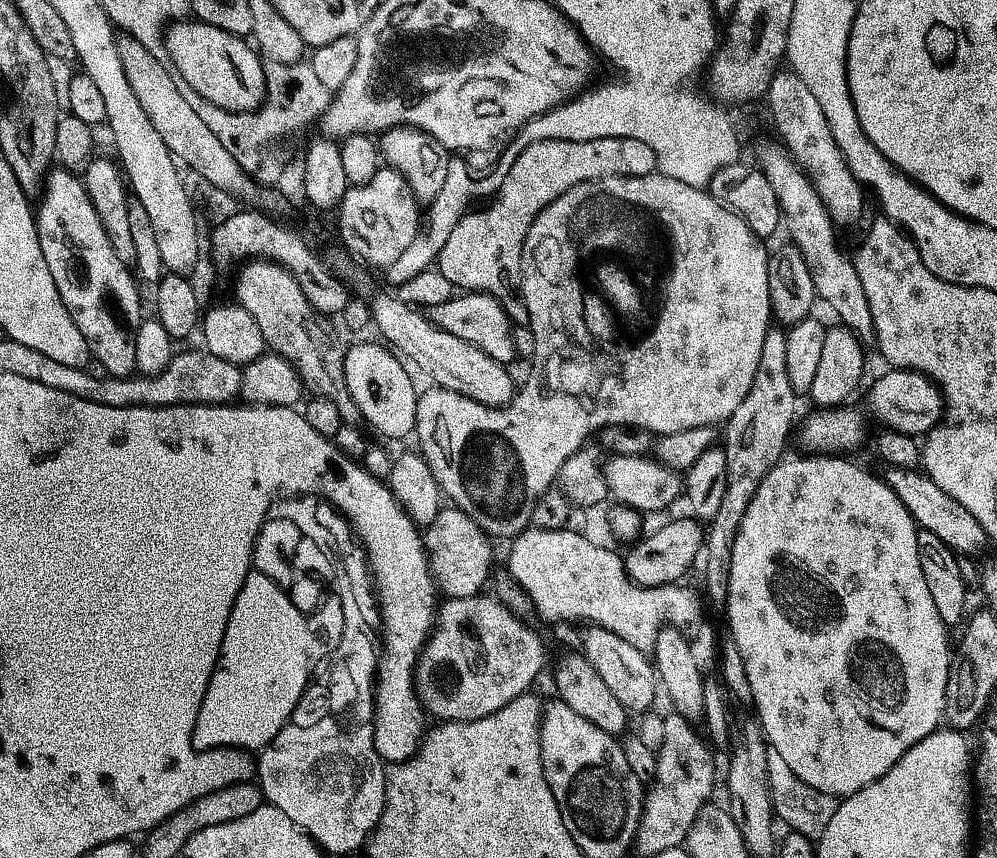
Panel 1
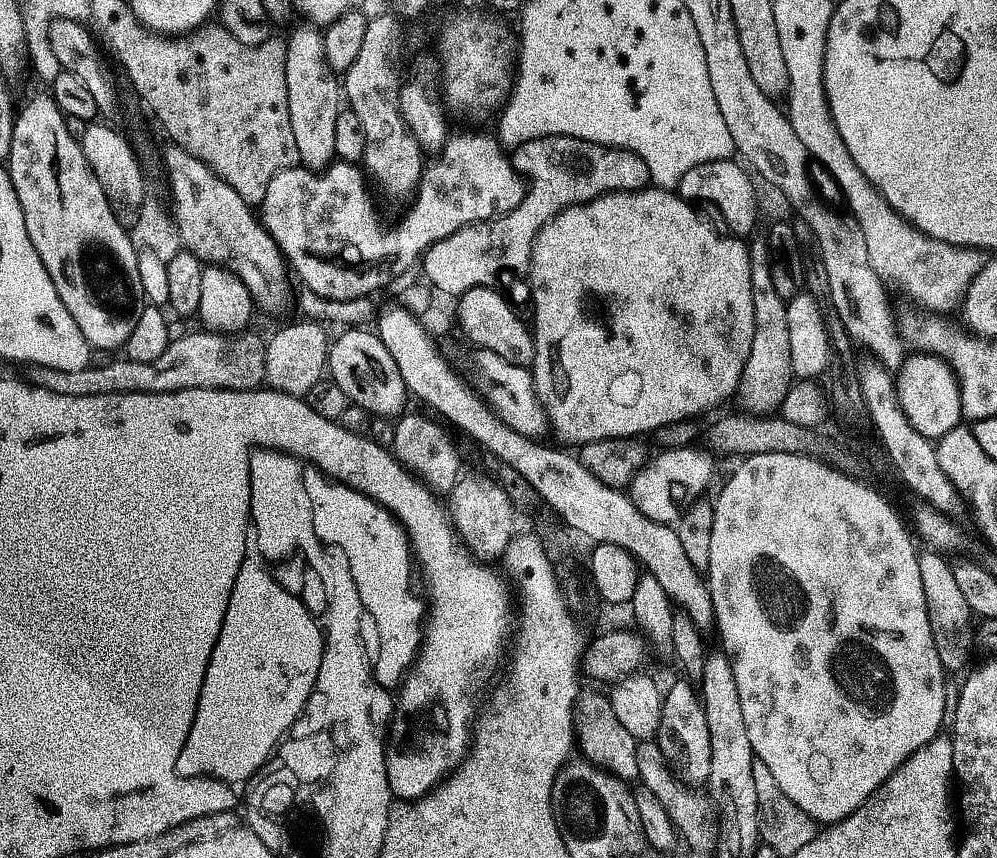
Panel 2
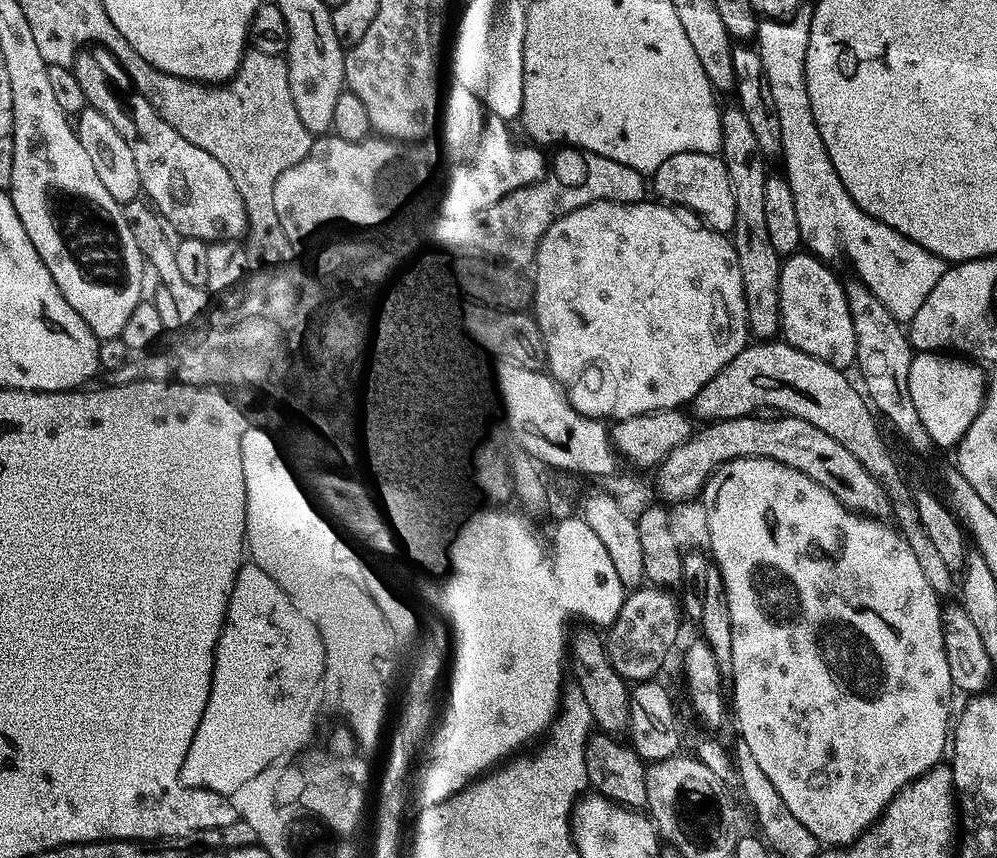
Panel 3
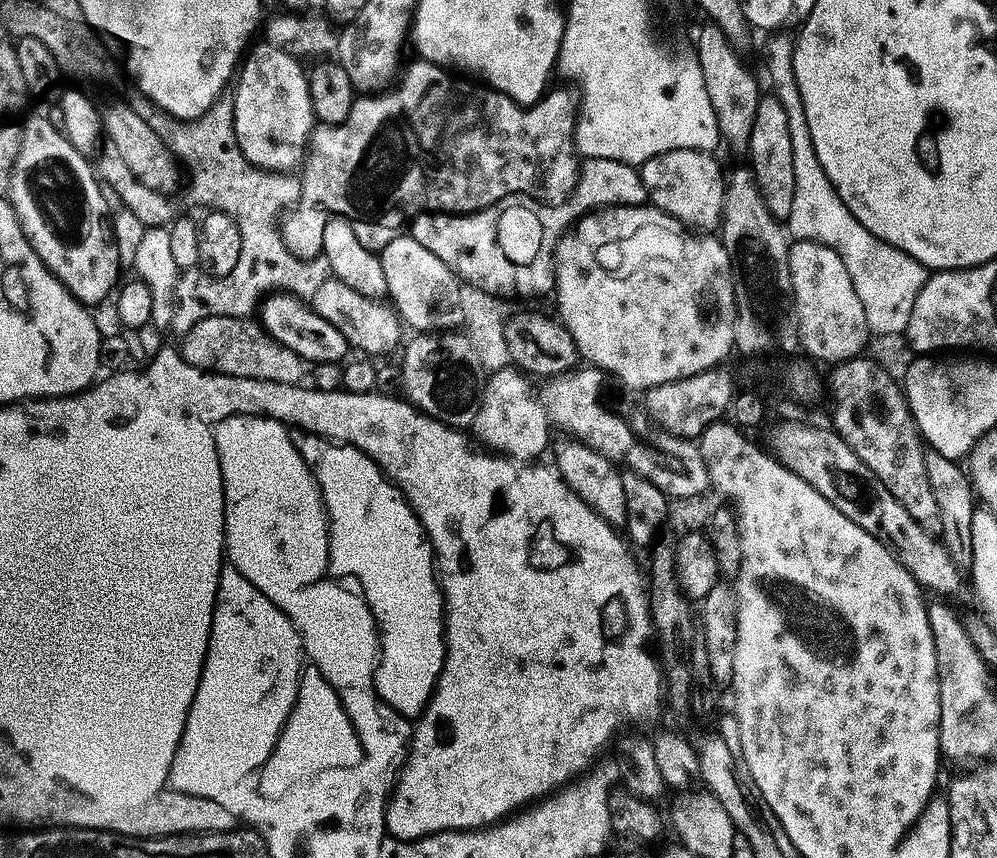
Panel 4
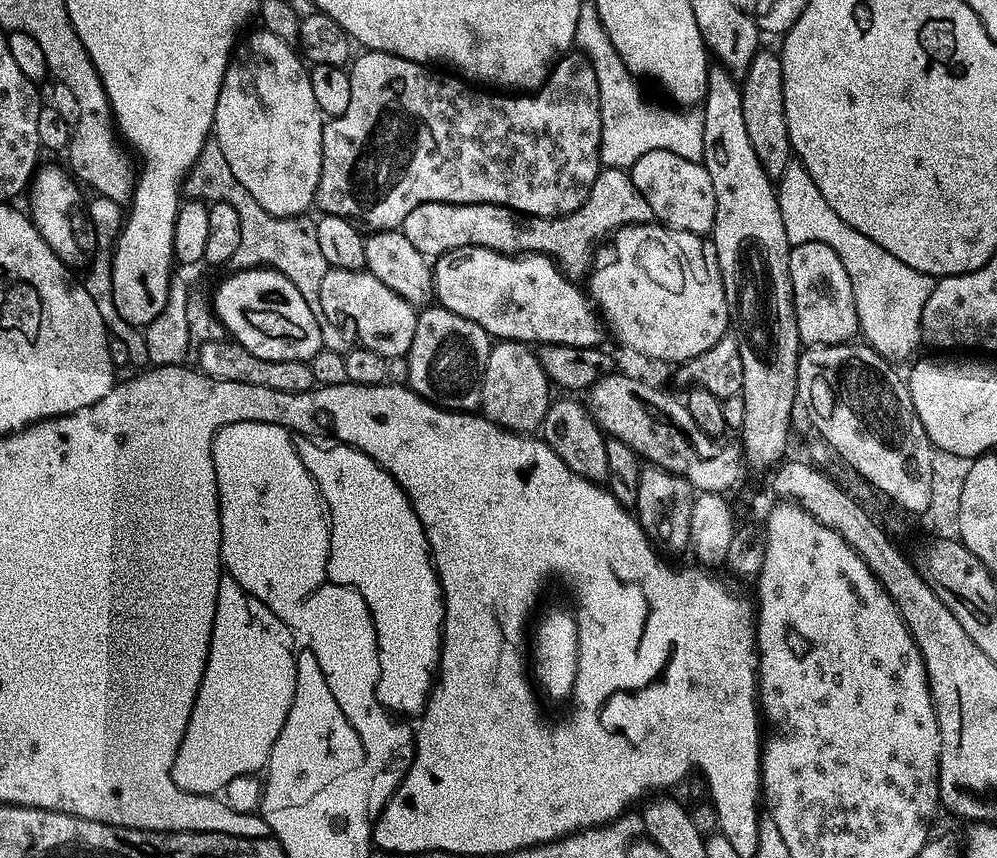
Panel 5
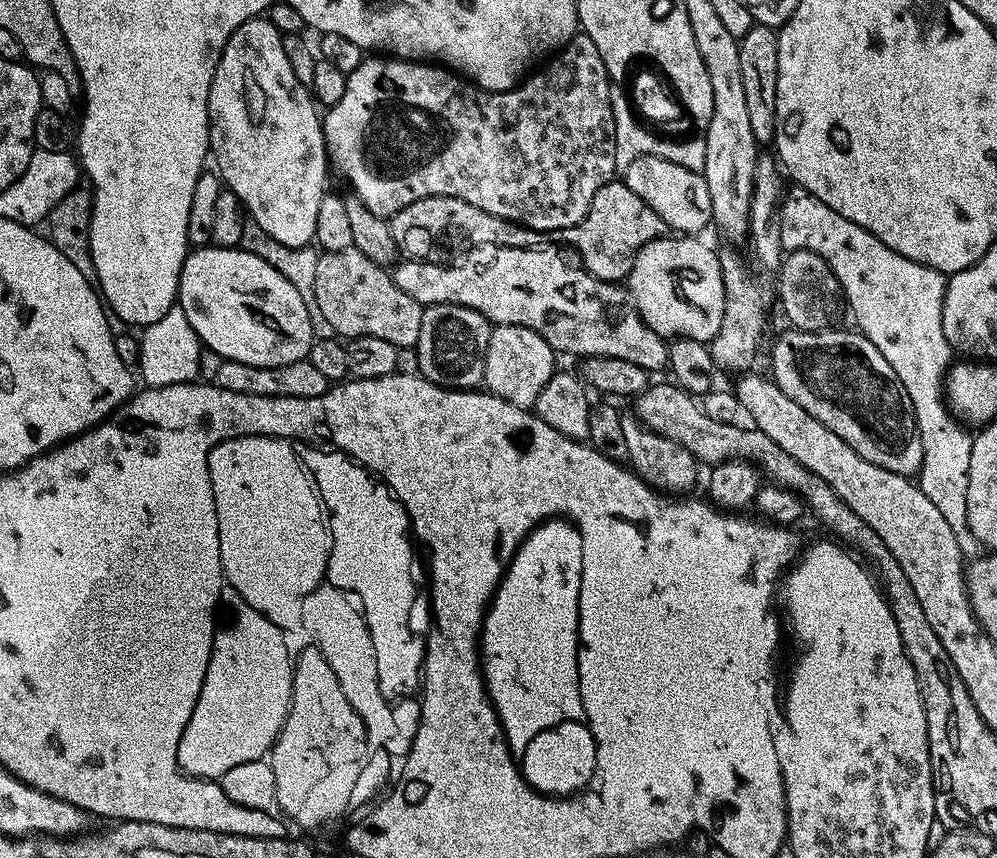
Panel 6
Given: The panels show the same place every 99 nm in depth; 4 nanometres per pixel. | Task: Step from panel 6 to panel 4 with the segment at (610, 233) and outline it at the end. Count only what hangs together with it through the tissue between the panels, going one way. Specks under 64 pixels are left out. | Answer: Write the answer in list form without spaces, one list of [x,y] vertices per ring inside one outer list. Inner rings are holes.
[[[608,159],[587,160],[581,167],[580,181],[575,194],[564,204],[544,206],[537,216],[543,235],[561,237],[585,216],[608,207],[643,207],[649,203],[643,175],[631,164]]]

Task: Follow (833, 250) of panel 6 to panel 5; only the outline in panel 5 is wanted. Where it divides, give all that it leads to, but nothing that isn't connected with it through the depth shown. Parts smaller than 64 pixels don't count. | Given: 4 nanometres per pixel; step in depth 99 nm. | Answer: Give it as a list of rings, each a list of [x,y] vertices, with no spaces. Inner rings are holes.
[[[789,164],[786,174],[779,177],[778,195],[788,241],[794,246],[802,243],[825,243],[846,266],[854,288],[860,332],[867,347],[874,349],[889,362],[911,361],[917,355],[916,347],[922,344],[922,314],[934,287],[933,277],[925,276],[924,273],[898,262],[898,258],[882,250],[878,242],[866,238],[866,234],[858,234],[854,226],[846,226],[846,222],[842,222],[842,218],[838,218],[834,210],[830,210],[830,202],[822,198],[822,190],[818,190],[814,178],[810,178],[803,164]]]

